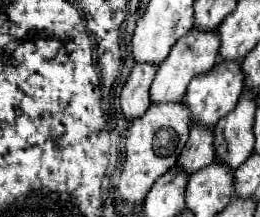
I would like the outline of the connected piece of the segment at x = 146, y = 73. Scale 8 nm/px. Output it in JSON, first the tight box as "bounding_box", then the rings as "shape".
{"bounding_box":[121,63,157,119],"shape":[[[135,63],[135,67],[121,91],[121,109],[127,119],[137,119],[149,109],[149,105],[151,105],[149,87],[155,79],[155,73],[157,73],[157,67]]]}

